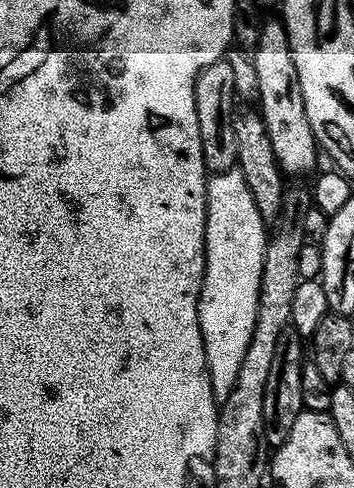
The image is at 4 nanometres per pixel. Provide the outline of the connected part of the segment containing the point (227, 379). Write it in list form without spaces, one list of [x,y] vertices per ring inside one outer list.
[[[237,170],[214,173],[207,182],[207,265],[199,291],[199,325],[209,378],[219,402],[233,390],[241,360],[245,358],[245,350],[249,350],[249,338],[257,318],[261,266],[269,239],[268,229],[263,228],[265,222],[243,175]]]

